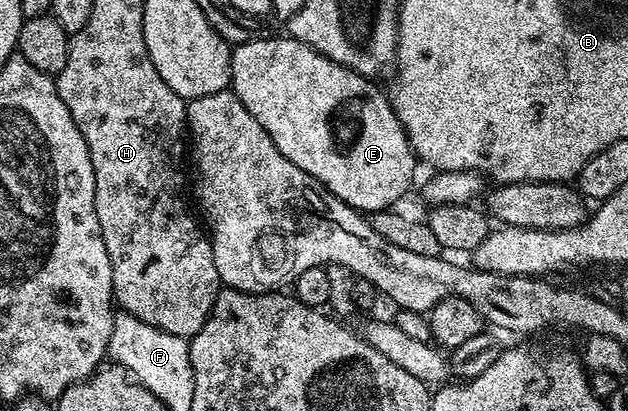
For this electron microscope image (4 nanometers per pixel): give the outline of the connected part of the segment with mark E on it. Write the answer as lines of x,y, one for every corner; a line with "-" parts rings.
252,37
246,43
238,44
231,52
231,87
235,96
241,101
241,105
245,105
245,109
249,109
249,113
253,113
253,117
257,117
257,125
261,125
261,129
265,129
265,133
269,133
273,145
277,145
277,149
281,149
281,153
285,157
289,157
289,161
293,161
293,165
297,165
297,169
305,169
305,173
312,175
322,187
333,192
340,201
348,203
356,211
364,213
394,208
395,202
411,187
411,178
415,175
417,156
415,150
411,148
407,134
403,131
403,126
399,124
399,118
395,116
395,110
391,107
390,98
385,94
384,88
382,91
375,84
378,82
372,81
368,76
358,75
353,69
317,53
301,41
290,37
282,37
283,39
259,38
263,37

